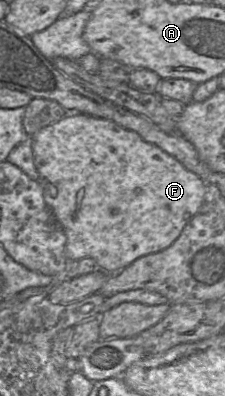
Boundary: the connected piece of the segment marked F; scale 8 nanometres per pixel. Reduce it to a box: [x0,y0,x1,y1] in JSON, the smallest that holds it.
[30,113,206,274]

